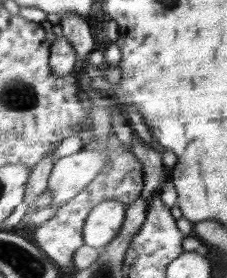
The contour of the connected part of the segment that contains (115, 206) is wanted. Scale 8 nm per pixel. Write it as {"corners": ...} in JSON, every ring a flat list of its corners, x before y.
{"corners":[[107,199,100,203,86,222,85,245,95,248,108,246,122,230,127,205,120,200]]}

